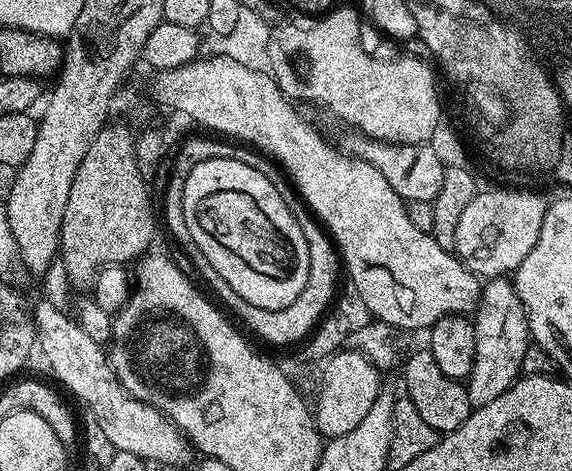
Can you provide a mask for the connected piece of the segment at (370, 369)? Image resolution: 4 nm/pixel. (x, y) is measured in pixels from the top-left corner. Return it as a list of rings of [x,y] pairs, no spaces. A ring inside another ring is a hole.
[[[342,349],[324,360],[325,372],[321,375],[321,392],[317,395],[315,406],[315,422],[317,430],[326,440],[343,437],[343,433],[351,433],[363,417],[375,405],[377,398],[383,394],[381,387],[382,372],[377,370],[371,360],[361,352]]]

